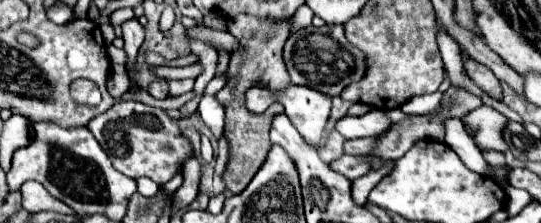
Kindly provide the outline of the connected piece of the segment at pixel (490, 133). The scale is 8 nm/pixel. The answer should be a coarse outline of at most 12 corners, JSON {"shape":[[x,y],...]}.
{"shape":[[491,106],[463,118],[475,130],[475,144],[507,152],[503,130],[509,118]]}

